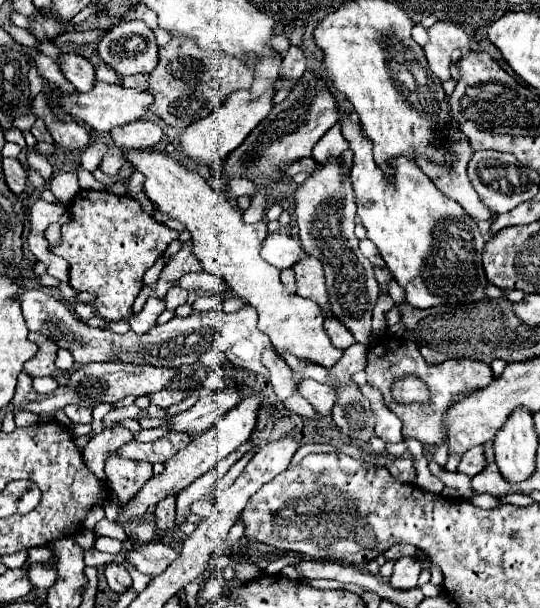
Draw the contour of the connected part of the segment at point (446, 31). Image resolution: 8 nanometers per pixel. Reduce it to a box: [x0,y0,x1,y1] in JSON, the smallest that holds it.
[428,21,470,81]

